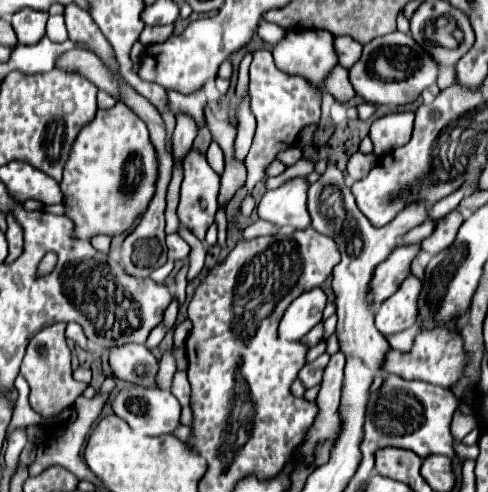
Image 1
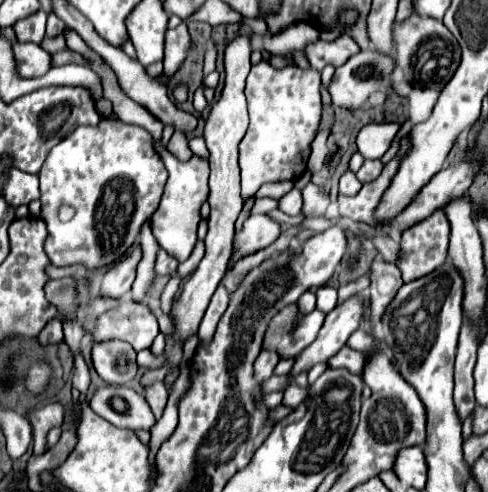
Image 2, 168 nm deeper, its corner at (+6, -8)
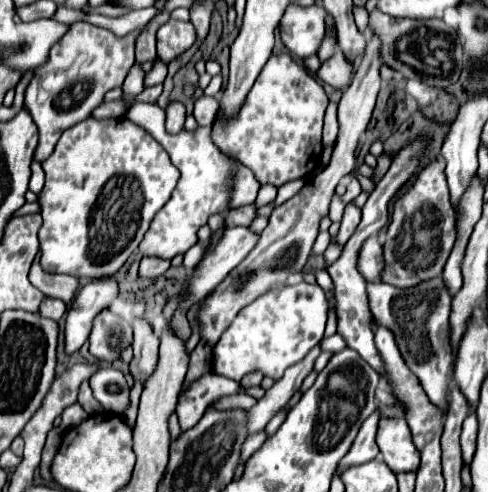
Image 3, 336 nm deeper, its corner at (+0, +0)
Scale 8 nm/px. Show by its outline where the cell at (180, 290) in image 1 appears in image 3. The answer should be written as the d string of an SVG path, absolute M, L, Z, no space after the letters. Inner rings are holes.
M135 104L129 108L127 118L143 126L165 148L173 166L181 172L179 184L171 200L155 214L155 218L151 220L151 228L147 230L143 242L139 244L141 256L155 256L155 258L171 260L175 254L183 254L195 244L197 230L207 224L209 216L255 202L257 192L261 188L259 180L247 166L237 164L237 162L231 164L231 158L223 156L219 148L215 148L215 144L209 138L209 128L197 128L193 132L183 130L181 134L169 134L163 128L163 108L159 108L157 104Z

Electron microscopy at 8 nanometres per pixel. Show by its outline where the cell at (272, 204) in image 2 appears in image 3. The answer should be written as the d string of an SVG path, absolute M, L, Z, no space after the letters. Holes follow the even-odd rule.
M249 204L247 208L235 208L231 210L227 216L225 216L225 224L227 228L233 228L233 226L249 226L255 218L255 206Z

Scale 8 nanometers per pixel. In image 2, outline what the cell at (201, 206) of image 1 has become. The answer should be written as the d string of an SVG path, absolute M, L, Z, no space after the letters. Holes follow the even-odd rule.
M175 130L173 138L171 138L169 144L167 144L167 150L169 150L173 156L177 156L181 162L191 160L191 156L193 156L193 152L191 152L191 148L189 148L189 144L187 144L187 136L185 136L183 132L177 132L177 130Z

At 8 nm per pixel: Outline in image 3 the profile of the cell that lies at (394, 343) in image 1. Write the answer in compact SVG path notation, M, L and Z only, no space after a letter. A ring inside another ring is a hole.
M334 334L331 337L323 338L321 341L321 348L322 352L339 352L346 348L347 345L345 344L345 341L343 340L342 336L339 334Z

